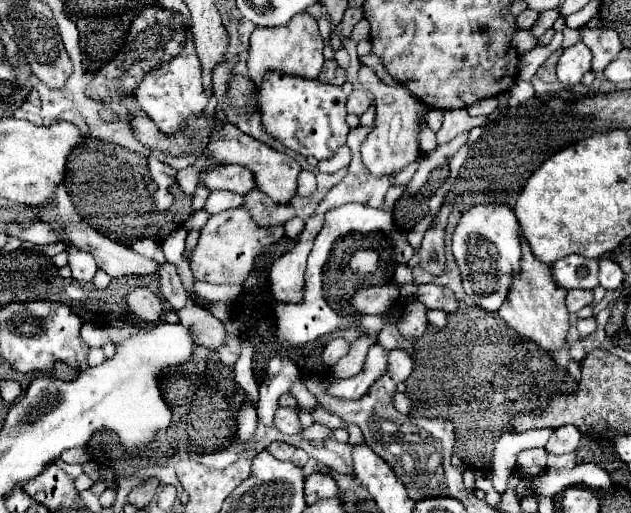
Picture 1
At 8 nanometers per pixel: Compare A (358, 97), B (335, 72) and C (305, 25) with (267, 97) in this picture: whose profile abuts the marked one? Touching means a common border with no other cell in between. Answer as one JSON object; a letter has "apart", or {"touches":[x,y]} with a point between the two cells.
{"A":{"touches":[345,106]},"B":{"touches":[328,83]},"C":{"touches":[286,74]}}

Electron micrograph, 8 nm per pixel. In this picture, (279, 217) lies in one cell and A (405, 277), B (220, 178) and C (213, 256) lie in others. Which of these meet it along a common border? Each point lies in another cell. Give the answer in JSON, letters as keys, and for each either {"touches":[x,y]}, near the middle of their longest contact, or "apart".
{"A":"apart","B":{"touches":[249,190]},"C":{"touches":[255,222]}}

